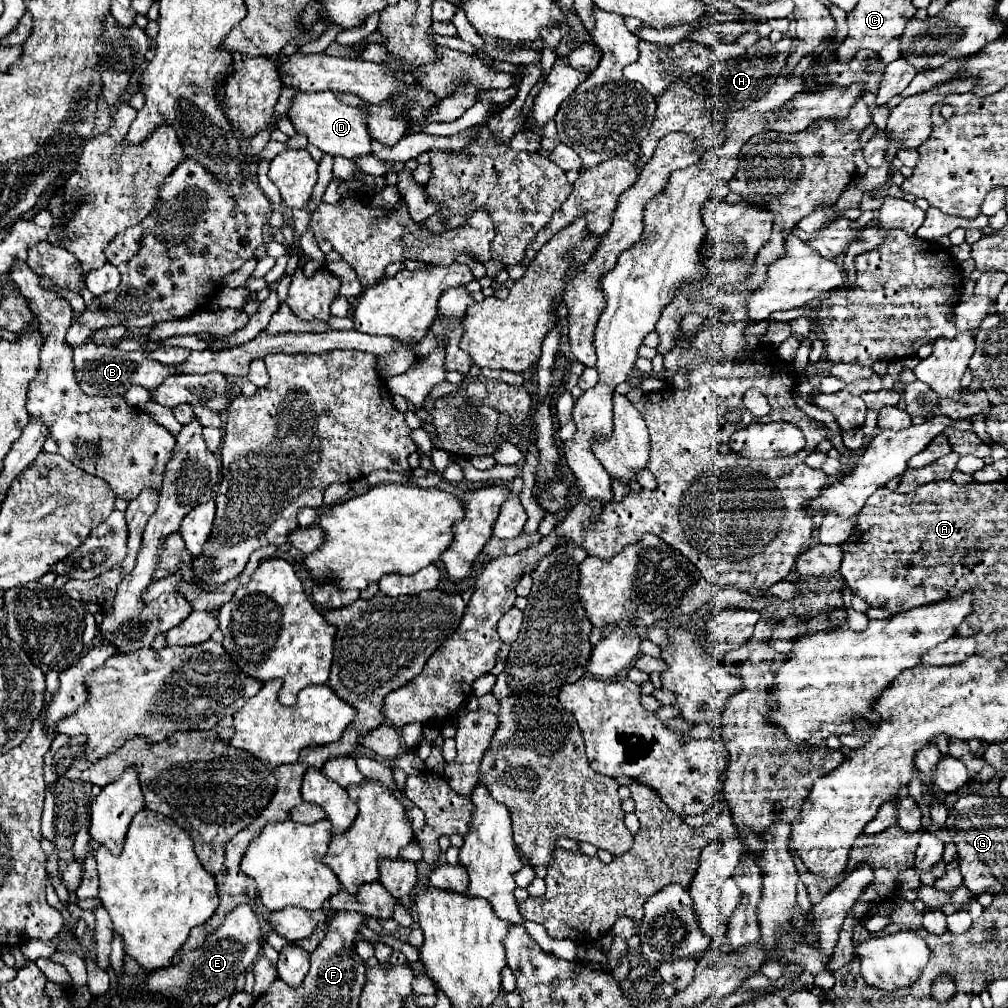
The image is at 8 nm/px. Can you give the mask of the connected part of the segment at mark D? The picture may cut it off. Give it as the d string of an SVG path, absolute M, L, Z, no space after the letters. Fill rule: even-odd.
M299 92L287 116L293 122L295 130L307 136L309 144L317 146L319 150L327 154L343 156L343 158L359 158L359 156L371 154L373 138L367 128L367 108L365 106L347 106L339 102L331 92L315 92L315 94Z

